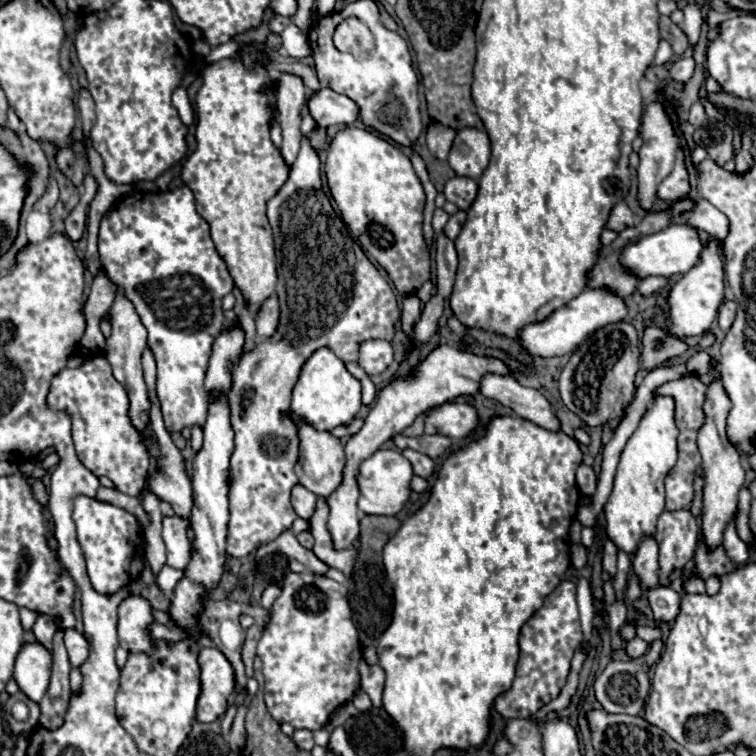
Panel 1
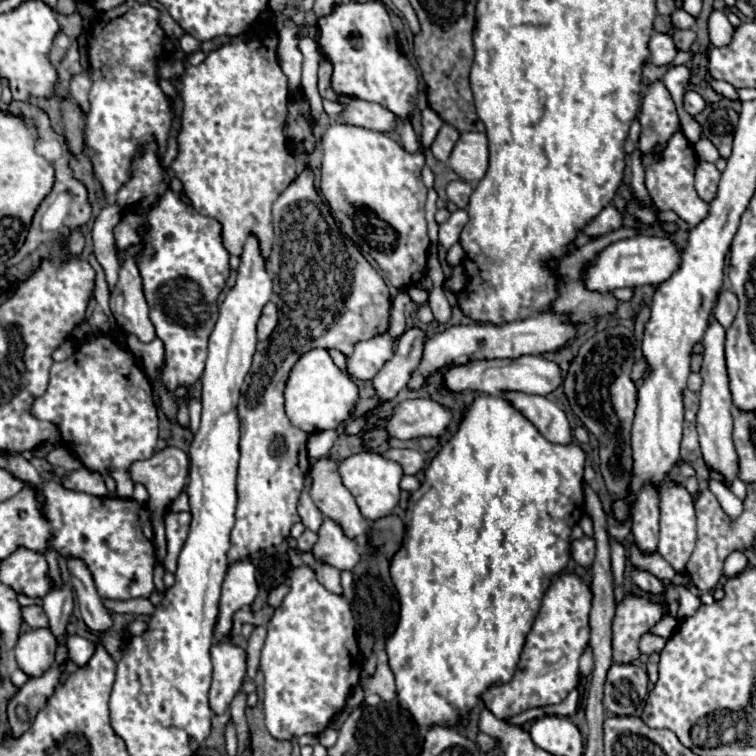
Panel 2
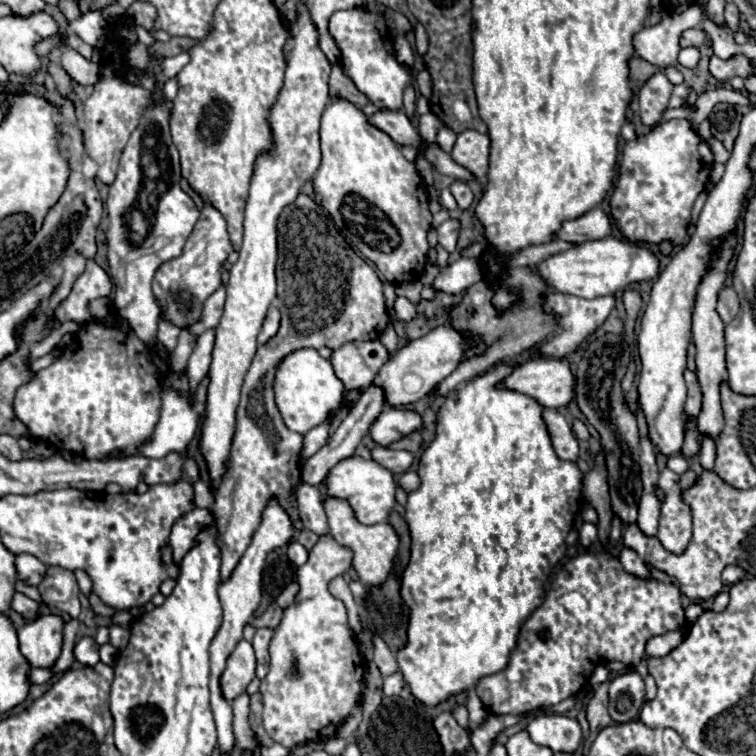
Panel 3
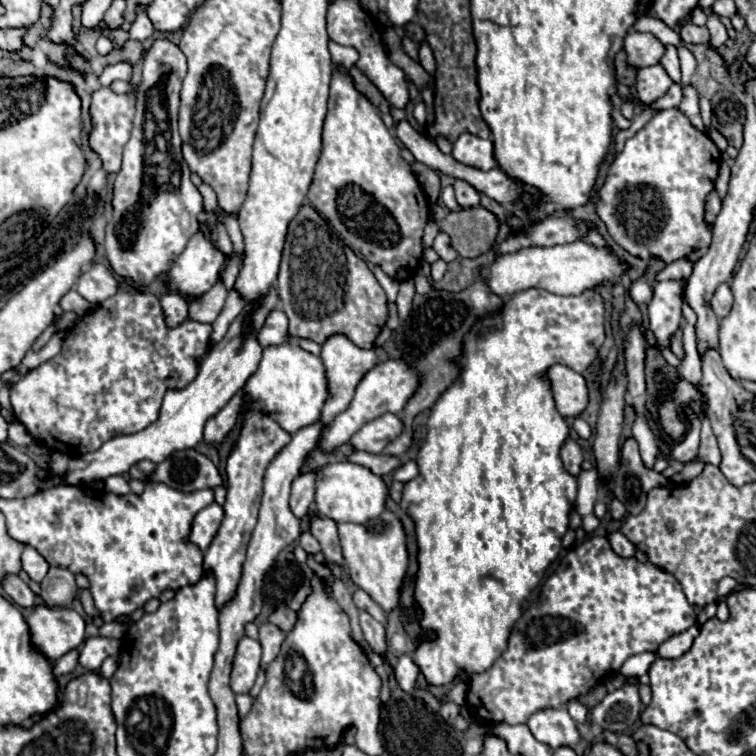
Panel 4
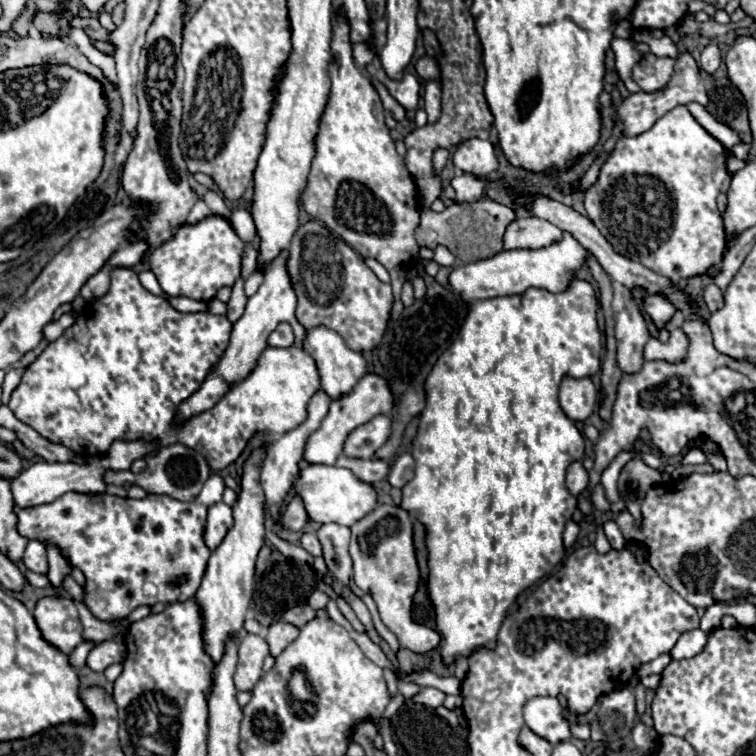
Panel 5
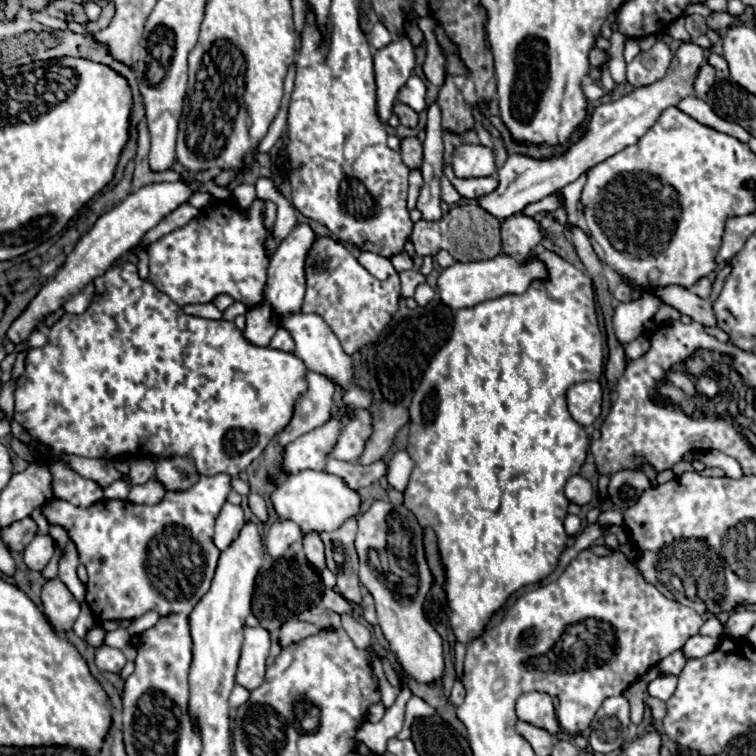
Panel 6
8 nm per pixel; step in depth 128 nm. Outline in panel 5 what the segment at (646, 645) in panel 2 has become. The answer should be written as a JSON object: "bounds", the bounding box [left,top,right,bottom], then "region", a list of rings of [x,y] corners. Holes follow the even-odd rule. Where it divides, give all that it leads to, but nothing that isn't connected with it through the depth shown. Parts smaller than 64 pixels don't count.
{"bounds":[670,630,708,660],"region":[[[692,630],[692,632],[684,632],[684,636],[680,636],[680,640],[676,642],[676,648],[672,648],[670,656],[674,660],[682,660],[682,658],[694,658],[698,656],[704,646],[708,642],[708,634],[702,630]]]}

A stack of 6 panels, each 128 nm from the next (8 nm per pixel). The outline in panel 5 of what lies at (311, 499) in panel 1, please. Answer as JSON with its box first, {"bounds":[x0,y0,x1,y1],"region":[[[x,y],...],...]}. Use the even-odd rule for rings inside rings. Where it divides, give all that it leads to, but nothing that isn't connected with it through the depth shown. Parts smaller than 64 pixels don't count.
{"bounds":[318,524,352,588],"region":[[[324,524],[318,530],[318,540],[324,548],[324,560],[330,576],[342,586],[350,588],[352,578],[352,558],[348,552],[350,544],[350,528],[338,524]]]}

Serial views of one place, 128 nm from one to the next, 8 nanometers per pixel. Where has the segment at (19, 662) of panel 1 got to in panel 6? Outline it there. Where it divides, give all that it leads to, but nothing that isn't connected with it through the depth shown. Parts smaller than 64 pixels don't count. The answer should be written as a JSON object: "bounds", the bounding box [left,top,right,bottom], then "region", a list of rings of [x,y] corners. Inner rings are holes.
{"bounds":[42,578,80,634],"region":[[[52,578],[42,586],[42,606],[46,618],[60,634],[70,630],[80,614],[80,604],[60,578]]]}

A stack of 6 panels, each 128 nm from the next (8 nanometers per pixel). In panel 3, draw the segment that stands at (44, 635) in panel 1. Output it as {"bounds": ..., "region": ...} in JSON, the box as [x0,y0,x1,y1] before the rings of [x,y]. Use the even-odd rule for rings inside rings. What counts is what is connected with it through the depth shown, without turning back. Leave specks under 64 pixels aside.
{"bounds":[12,592,38,620],"region":[[[16,592],[16,594],[12,596],[12,608],[14,608],[18,614],[22,614],[24,618],[28,618],[28,620],[38,614],[38,602],[30,600],[28,596],[24,596],[24,594],[20,594],[20,592]]]}

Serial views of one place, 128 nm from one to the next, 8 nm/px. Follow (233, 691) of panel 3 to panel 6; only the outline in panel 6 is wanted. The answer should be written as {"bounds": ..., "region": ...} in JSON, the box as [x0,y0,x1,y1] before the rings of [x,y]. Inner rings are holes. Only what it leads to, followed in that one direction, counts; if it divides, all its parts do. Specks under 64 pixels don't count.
{"bounds":[236,626,270,690],"region":[[[244,626],[244,644],[236,672],[236,684],[244,686],[246,690],[258,688],[264,682],[268,652],[270,634],[262,626]]]}

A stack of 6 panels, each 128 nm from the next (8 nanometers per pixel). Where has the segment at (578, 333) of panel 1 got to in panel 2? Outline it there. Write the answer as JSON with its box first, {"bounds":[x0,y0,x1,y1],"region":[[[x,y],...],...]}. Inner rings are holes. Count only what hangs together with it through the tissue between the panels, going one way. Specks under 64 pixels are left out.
{"bounds":[408,312,576,390],"region":[[[542,312],[526,320],[506,322],[506,324],[472,324],[472,326],[450,326],[432,338],[426,338],[420,364],[414,368],[408,380],[410,390],[420,390],[426,378],[442,368],[462,366],[472,360],[494,360],[494,358],[520,358],[524,354],[544,354],[560,350],[572,336],[576,326],[572,326],[564,316],[552,312]]]}

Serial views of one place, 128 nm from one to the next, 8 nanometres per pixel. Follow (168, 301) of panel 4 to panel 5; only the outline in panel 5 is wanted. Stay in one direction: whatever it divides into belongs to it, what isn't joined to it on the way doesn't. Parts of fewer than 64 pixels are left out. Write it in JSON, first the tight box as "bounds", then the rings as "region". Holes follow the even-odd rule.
{"bounds":[140,270,208,312],"region":[[[142,270],[142,272],[140,272],[140,282],[142,282],[142,286],[144,286],[146,290],[150,290],[152,294],[156,294],[156,296],[160,296],[160,294],[162,294],[160,284],[158,284],[156,276],[154,276],[150,270]],[[188,298],[172,300],[172,306],[174,306],[178,312],[206,312],[206,310],[208,310],[208,304],[206,304],[206,302],[188,300]]]}

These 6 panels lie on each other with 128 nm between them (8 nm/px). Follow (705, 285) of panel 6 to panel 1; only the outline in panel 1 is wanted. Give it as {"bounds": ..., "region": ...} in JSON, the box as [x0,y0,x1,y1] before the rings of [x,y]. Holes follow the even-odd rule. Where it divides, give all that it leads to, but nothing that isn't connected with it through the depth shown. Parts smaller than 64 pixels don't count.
{"bounds":[718,300,738,332],"region":[[[726,300],[726,302],[720,306],[720,310],[718,310],[718,324],[720,324],[720,328],[722,328],[724,332],[728,332],[730,326],[732,326],[732,322],[734,322],[736,306],[738,306],[738,304],[736,304],[734,300]]]}

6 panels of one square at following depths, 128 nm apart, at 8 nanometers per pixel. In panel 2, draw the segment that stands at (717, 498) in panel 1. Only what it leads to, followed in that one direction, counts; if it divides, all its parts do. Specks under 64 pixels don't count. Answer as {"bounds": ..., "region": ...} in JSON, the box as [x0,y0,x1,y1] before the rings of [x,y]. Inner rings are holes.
{"bounds":[698,318,736,486],"region":[[[716,318],[708,320],[708,328],[702,336],[702,346],[704,346],[704,362],[700,376],[704,380],[702,390],[700,390],[700,410],[698,410],[698,436],[700,436],[700,448],[702,456],[706,460],[706,466],[718,470],[726,478],[726,486],[736,478],[736,452],[732,444],[732,394],[728,388],[728,372],[726,372],[726,362],[724,362],[724,328],[718,324]]]}

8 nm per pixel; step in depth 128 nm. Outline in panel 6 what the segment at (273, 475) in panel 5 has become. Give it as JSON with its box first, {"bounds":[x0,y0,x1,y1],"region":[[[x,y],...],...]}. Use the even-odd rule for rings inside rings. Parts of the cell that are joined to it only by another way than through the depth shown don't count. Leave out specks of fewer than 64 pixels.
{"bounds":[280,372,334,446],"region":[[[306,372],[306,392],[296,400],[290,424],[280,432],[280,446],[308,434],[330,420],[330,408],[334,404],[334,382],[324,374]]]}

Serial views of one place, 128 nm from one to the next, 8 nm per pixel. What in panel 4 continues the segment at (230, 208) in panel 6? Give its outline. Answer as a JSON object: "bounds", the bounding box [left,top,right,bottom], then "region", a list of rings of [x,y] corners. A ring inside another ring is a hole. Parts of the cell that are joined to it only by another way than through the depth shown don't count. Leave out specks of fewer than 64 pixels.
{"bounds":[162,228,230,298],"region":[[[200,228],[186,244],[184,252],[170,264],[170,268],[166,272],[162,272],[162,280],[172,286],[176,292],[184,294],[184,296],[192,296],[192,298],[198,298],[202,294],[206,294],[222,276],[222,272],[226,270],[228,266],[228,260],[230,256],[226,256],[222,250],[218,250],[214,246],[214,242],[208,238],[208,230],[206,228]]]}

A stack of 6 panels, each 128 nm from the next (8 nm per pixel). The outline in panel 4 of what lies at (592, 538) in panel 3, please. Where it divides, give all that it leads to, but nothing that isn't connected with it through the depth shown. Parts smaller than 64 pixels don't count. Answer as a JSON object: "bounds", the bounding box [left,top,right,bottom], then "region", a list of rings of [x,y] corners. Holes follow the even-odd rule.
{"bounds":[574,468,600,532],"region":[[[598,468],[584,470],[578,476],[578,496],[576,496],[574,510],[582,516],[582,528],[586,532],[596,530],[598,524],[600,524],[600,520],[594,514],[594,502],[598,498],[598,490],[600,490],[600,474],[598,474]]]}

